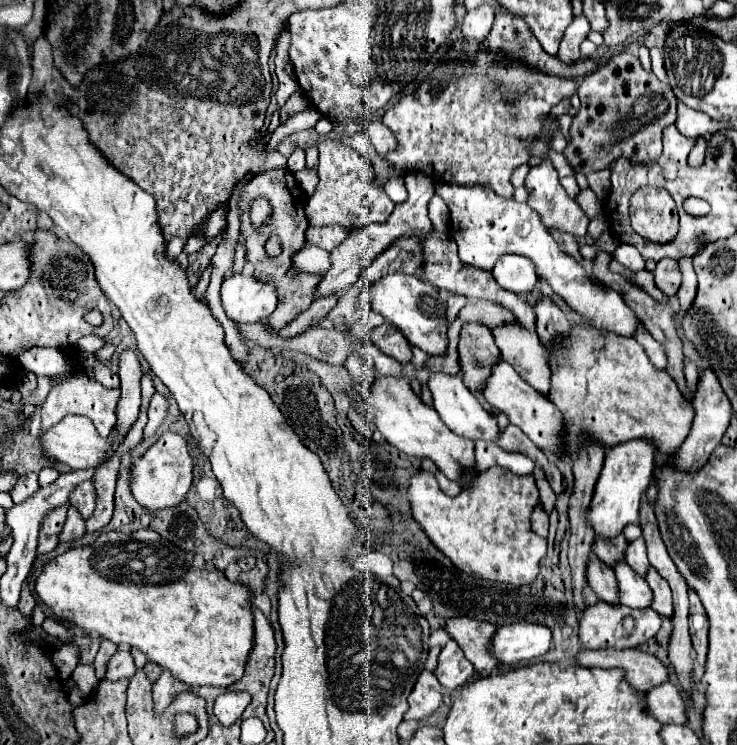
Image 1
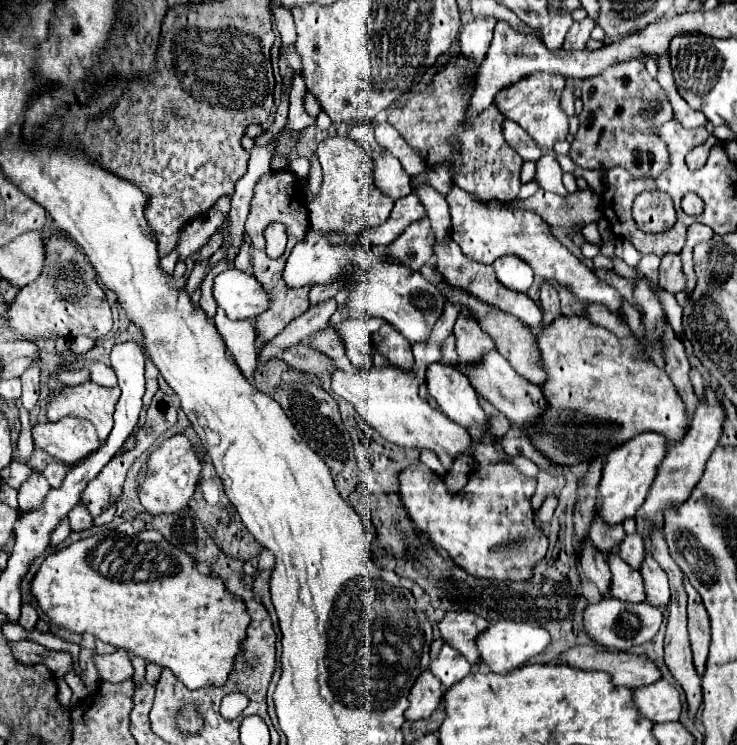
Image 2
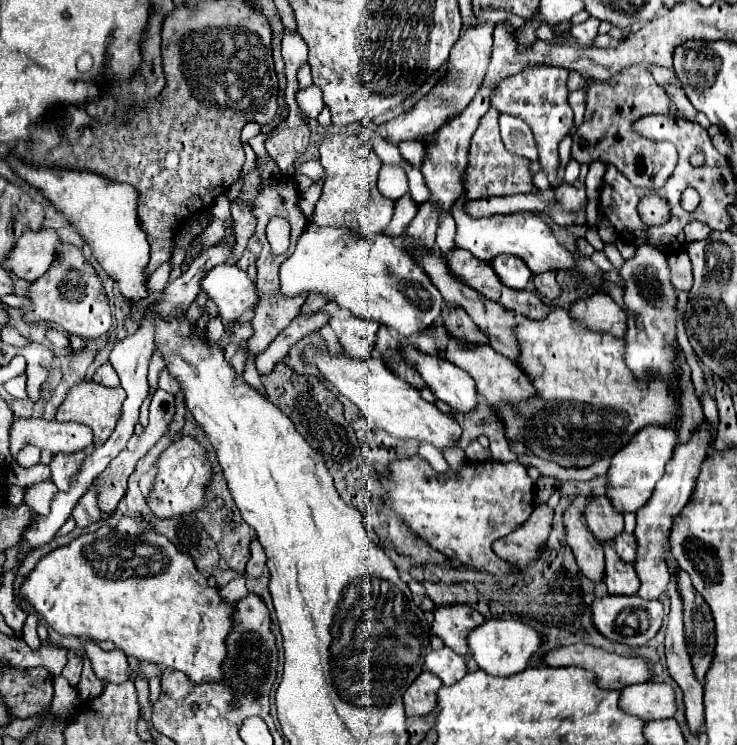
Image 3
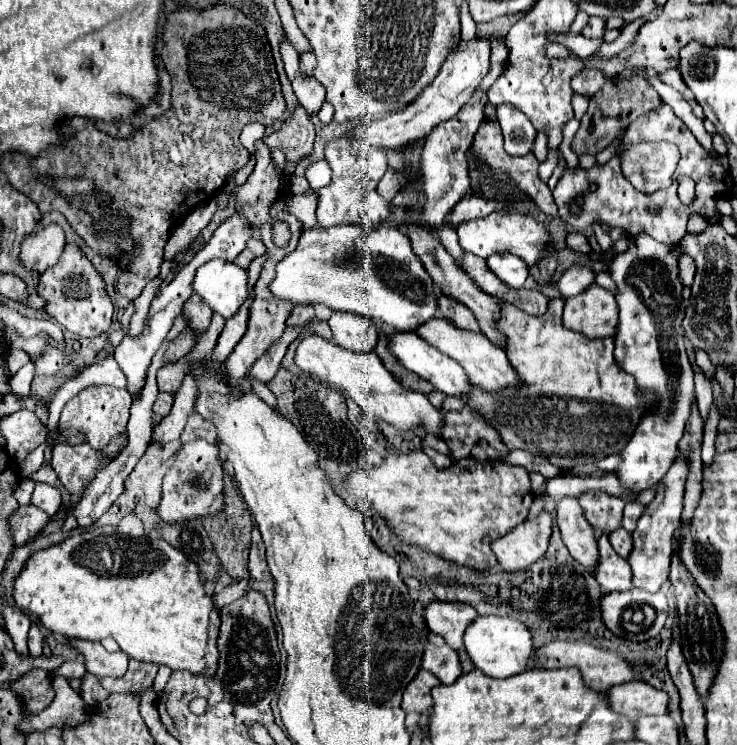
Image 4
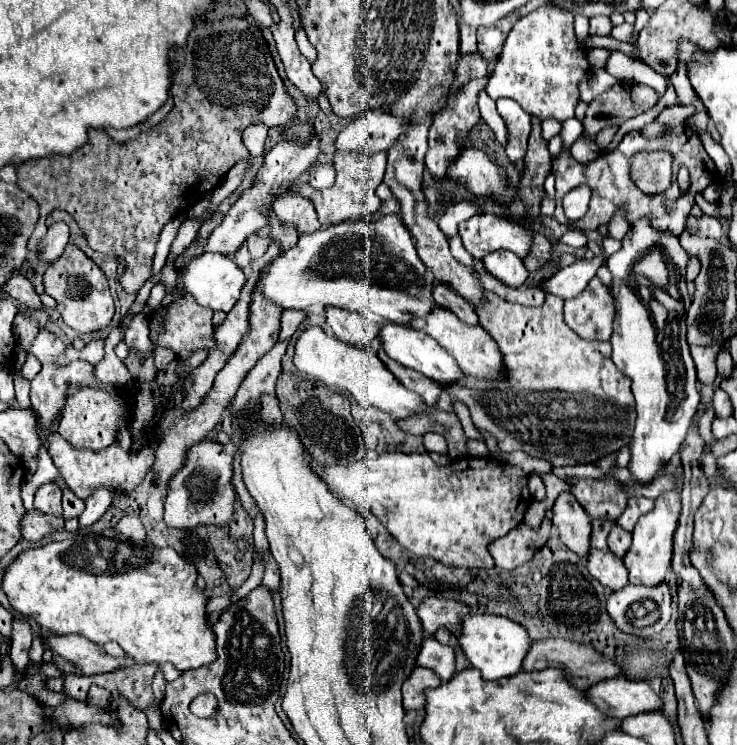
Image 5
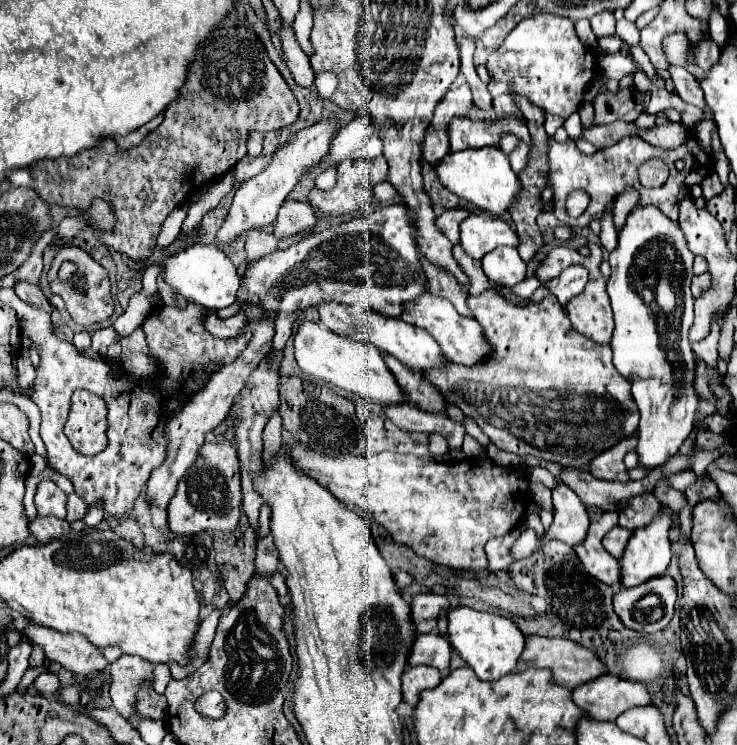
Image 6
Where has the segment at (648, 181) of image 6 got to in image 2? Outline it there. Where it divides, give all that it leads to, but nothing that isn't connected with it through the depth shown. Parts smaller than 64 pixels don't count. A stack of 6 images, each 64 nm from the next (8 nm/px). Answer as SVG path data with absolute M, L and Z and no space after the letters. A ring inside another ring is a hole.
M628 60L624 64L616 64L616 68L608 68L604 76L586 78L582 82L582 102L584 108L580 112L580 128L570 146L570 158L576 166L584 170L608 170L614 166L622 166L634 178L658 178L670 168L668 146L652 132L652 128L672 118L672 106L666 92L660 88L658 80L648 74L642 60Z

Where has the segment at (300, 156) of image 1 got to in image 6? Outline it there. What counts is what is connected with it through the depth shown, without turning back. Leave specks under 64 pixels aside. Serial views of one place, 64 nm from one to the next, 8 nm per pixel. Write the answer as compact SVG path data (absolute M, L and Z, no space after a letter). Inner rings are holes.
M326 168L322 174L318 174L316 188L320 188L320 190L332 190L334 186L336 186L336 170L334 168Z

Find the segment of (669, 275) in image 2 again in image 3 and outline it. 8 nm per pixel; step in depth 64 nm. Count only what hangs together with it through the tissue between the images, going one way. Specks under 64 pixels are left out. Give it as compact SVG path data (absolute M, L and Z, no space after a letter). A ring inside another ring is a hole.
M672 252L670 254L670 268L672 268L672 284L676 290L690 290L692 288L692 262L686 252Z

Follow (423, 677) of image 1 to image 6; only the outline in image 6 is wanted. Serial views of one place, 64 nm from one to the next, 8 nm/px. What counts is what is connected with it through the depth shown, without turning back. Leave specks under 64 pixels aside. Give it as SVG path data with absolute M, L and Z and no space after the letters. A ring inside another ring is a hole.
M412 666L412 668L404 670L404 674L402 674L404 702L416 706L420 692L428 690L428 688L436 688L436 684L440 684L440 680L442 680L440 670L434 666Z

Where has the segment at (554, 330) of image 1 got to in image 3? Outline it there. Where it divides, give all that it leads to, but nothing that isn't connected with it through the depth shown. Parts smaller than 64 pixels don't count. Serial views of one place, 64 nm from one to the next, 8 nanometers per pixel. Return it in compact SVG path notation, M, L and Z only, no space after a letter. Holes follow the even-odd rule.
M548 270L544 274L534 274L534 278L532 278L534 286L538 288L538 292L544 294L546 298L550 298L550 300L560 296L560 286L556 284L554 278L556 278L556 272L552 272L552 270Z

